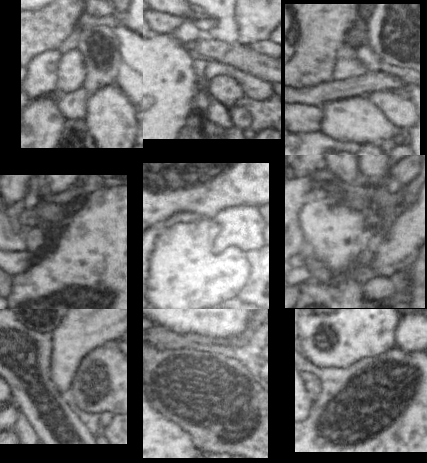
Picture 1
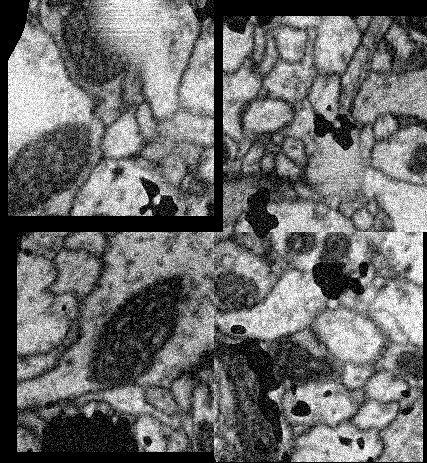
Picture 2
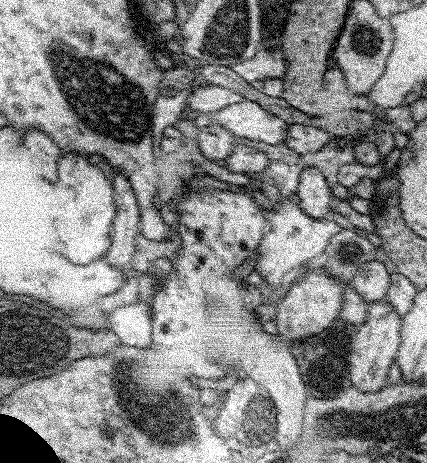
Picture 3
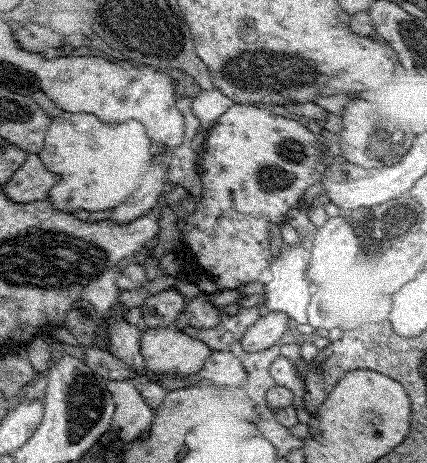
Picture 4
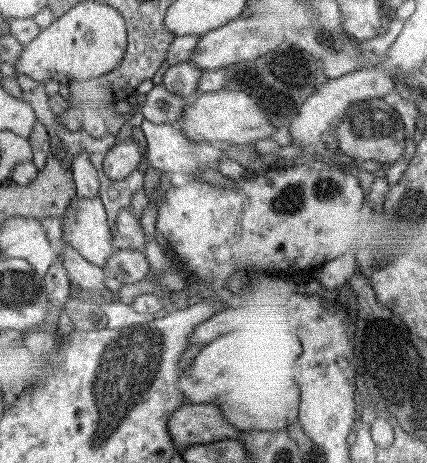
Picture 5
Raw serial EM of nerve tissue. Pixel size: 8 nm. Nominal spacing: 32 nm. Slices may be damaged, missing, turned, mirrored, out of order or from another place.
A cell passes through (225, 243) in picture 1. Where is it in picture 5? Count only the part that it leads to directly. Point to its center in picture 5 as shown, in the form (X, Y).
(195, 424)

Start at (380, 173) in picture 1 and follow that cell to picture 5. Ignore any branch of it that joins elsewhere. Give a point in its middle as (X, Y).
(128, 267)

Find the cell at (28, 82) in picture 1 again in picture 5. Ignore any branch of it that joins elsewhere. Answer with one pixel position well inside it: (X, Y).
(181, 49)

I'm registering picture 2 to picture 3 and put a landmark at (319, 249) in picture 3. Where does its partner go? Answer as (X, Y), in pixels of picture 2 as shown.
(416, 339)

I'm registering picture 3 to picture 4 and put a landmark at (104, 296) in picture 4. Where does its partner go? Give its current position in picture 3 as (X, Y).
(171, 110)

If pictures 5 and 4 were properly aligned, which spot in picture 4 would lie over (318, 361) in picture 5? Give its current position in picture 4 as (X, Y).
(127, 99)

